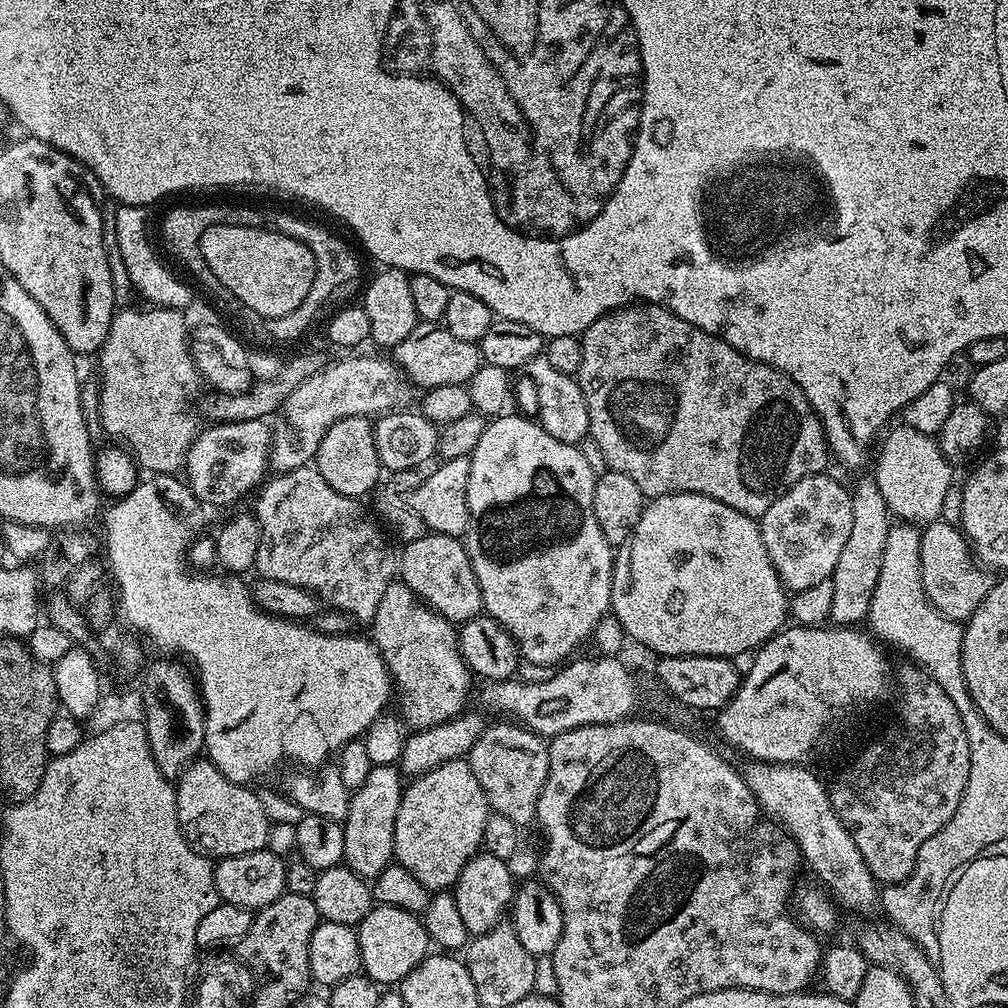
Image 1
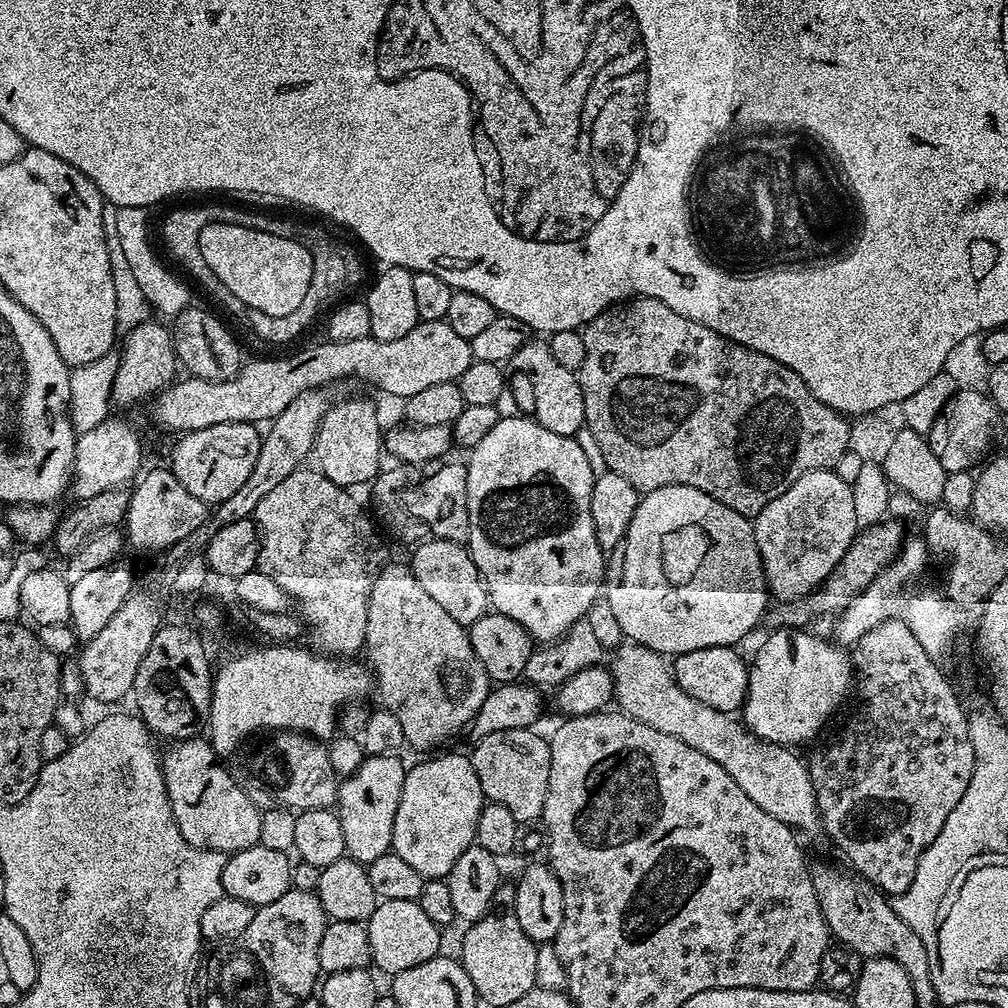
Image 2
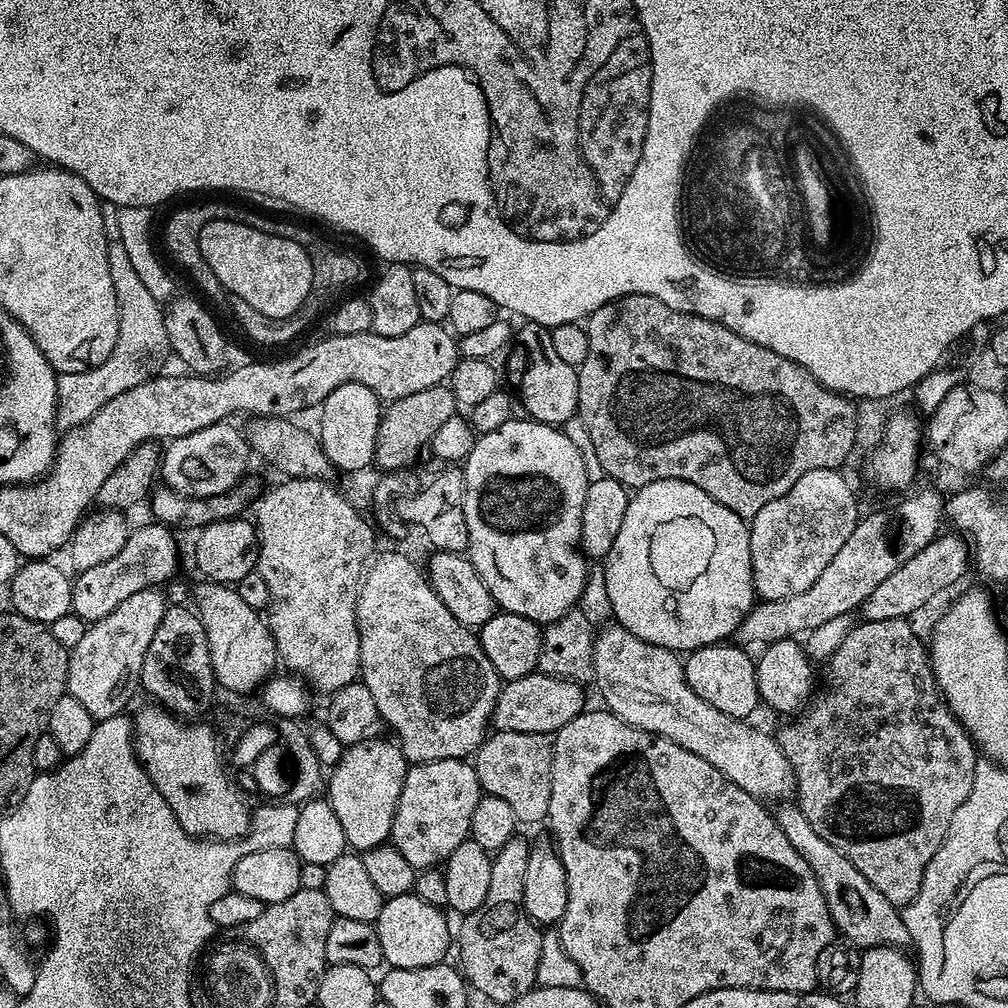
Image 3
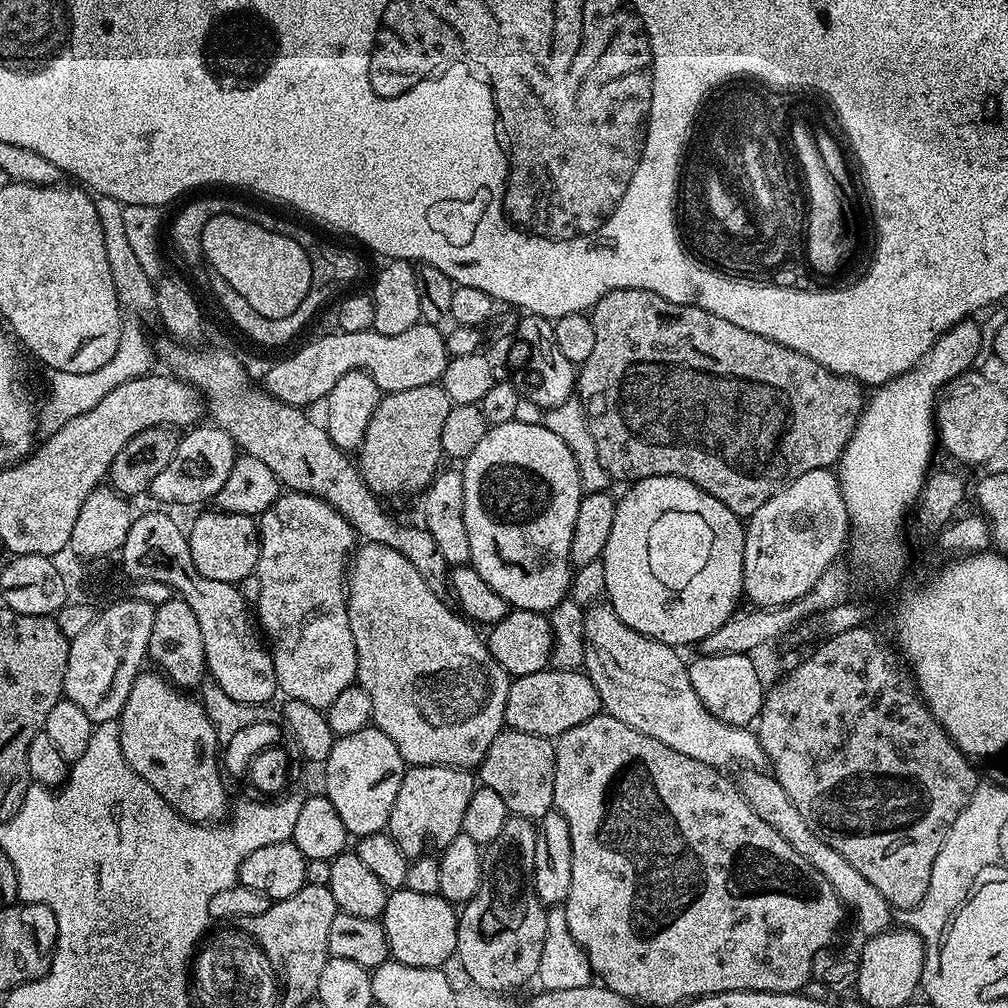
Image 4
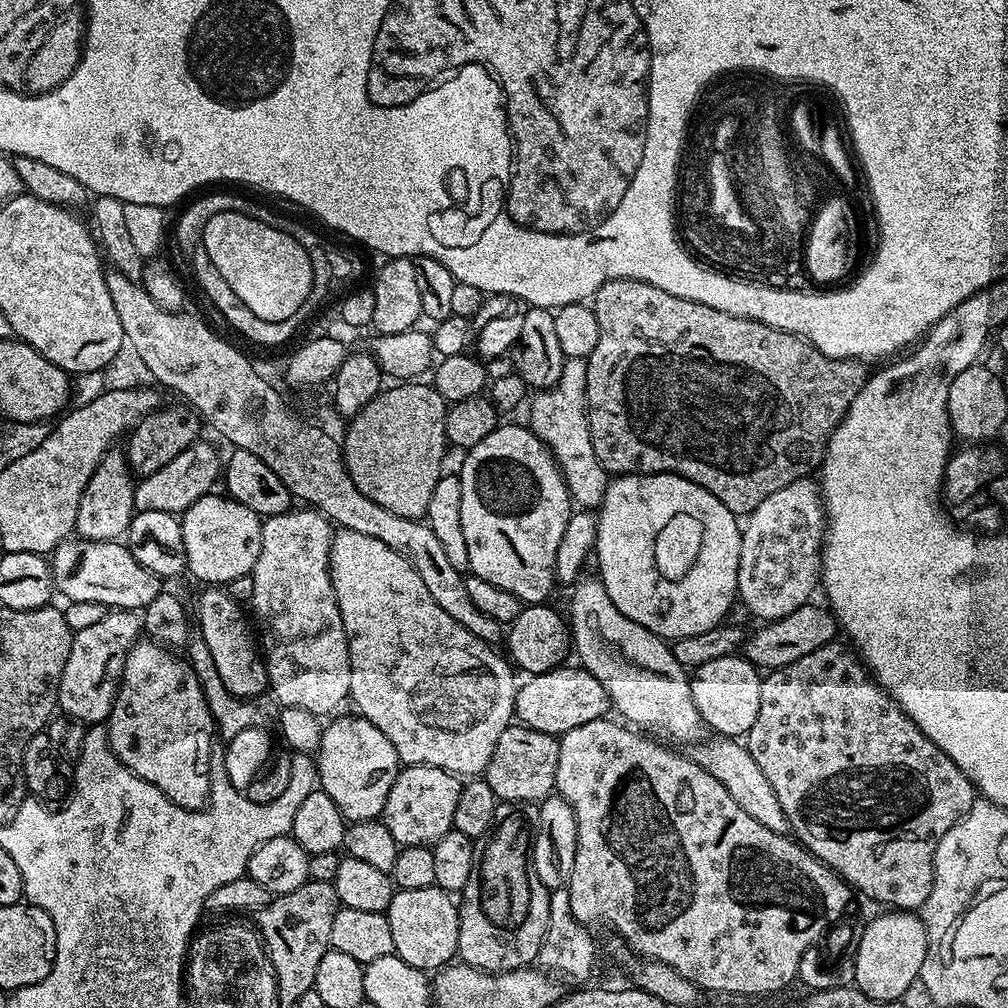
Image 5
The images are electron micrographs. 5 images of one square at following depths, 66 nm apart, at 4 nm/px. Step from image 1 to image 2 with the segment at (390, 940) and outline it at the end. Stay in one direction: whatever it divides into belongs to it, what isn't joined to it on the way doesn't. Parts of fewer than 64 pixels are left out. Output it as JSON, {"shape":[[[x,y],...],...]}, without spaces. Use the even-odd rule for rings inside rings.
{"shape":[[[380,900],[374,914],[366,921],[366,927],[370,934],[372,964],[388,972],[389,977],[410,970],[410,966],[422,966],[422,962],[430,962],[430,958],[441,955],[441,925],[430,922],[415,900]]]}

